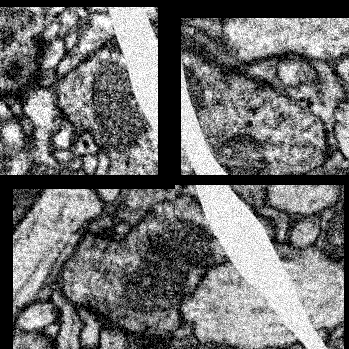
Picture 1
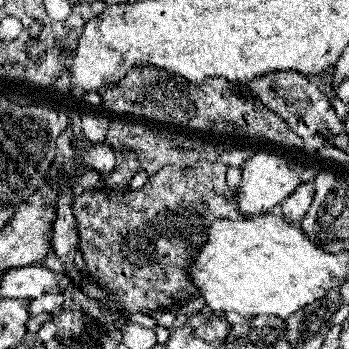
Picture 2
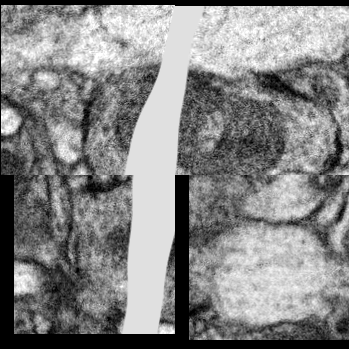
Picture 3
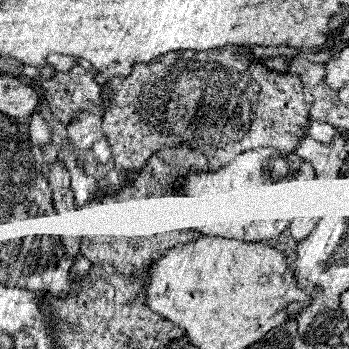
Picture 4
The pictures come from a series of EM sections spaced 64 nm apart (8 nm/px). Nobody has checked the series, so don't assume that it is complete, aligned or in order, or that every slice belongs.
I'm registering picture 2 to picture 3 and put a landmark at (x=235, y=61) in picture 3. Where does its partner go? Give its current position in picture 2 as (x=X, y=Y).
(x=210, y=68)

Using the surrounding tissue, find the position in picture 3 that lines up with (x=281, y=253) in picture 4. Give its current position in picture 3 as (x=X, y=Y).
(x=311, y=235)

